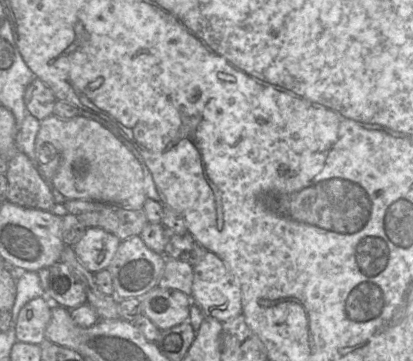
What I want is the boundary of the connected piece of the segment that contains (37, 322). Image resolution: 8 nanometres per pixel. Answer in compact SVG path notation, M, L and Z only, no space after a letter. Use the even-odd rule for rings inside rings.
M44 296L26 303L19 311L16 323L16 339L24 343L40 344L51 321L52 303Z

